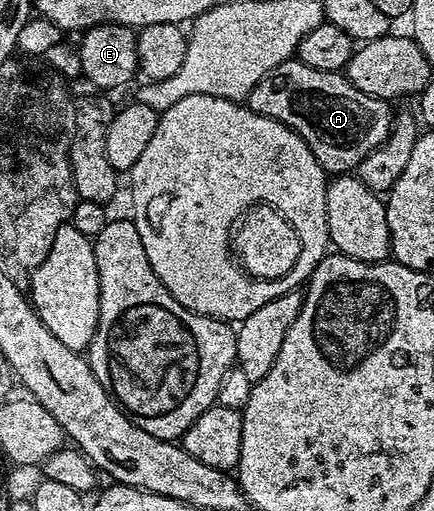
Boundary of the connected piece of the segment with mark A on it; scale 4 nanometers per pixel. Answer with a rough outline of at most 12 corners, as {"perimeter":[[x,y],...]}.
{"perimeter":[[295,57],[246,105],[294,129],[332,177],[386,141],[389,100]]}

